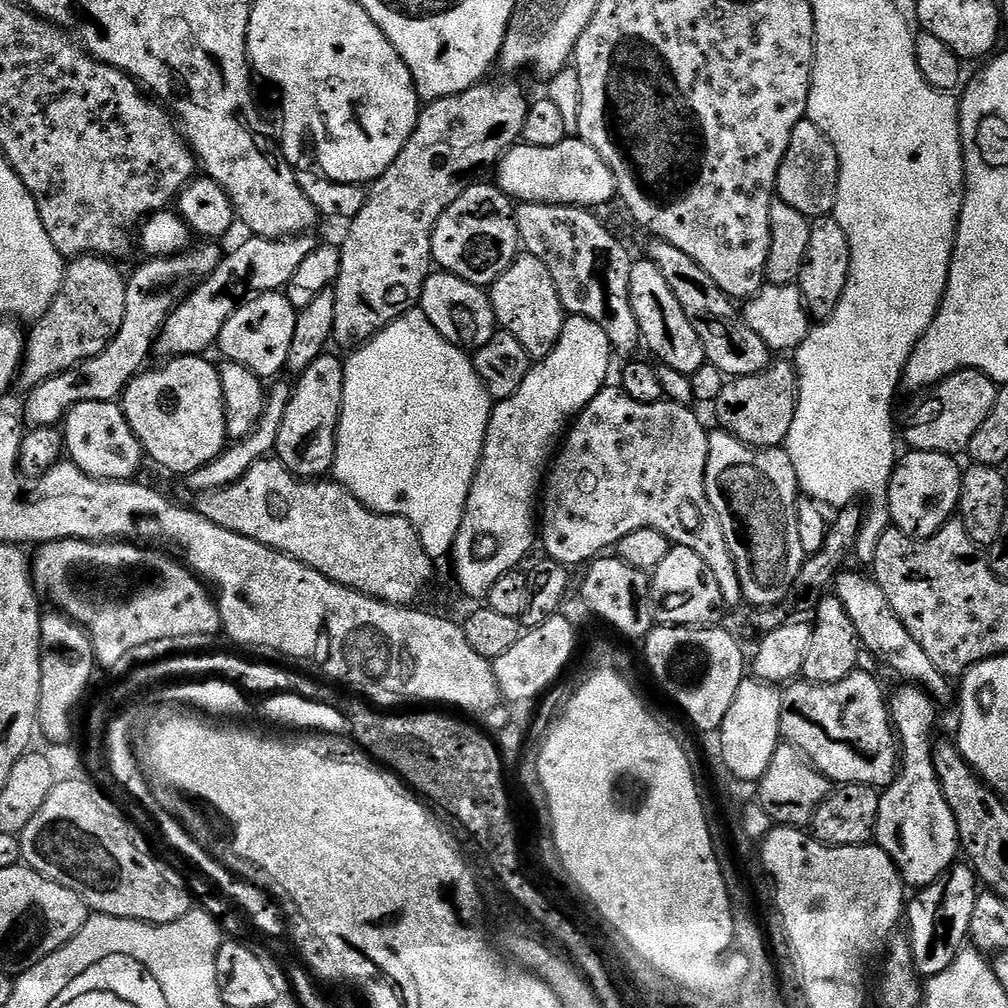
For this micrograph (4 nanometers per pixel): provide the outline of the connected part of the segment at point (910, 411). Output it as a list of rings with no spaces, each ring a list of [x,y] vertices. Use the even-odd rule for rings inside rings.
[[[961,368],[931,390],[913,395],[904,412],[903,443],[905,440],[907,447],[917,452],[963,453],[970,446],[970,438],[974,438],[978,426],[986,422],[986,414],[990,414],[990,406],[994,406],[997,387],[996,381],[986,373]]]

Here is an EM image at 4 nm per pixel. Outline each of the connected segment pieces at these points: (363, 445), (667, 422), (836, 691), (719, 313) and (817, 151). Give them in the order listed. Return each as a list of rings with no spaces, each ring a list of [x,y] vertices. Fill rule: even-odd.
[[[419,310],[399,316],[377,336],[373,336],[365,344],[359,345],[349,356],[352,357],[347,357],[344,360],[344,400],[340,403],[340,425],[336,431],[336,461],[332,463],[335,483],[345,488],[356,501],[371,508],[374,512],[382,515],[401,516],[410,522],[410,525],[417,531],[418,538],[421,539],[428,556],[447,557],[452,551],[454,542],[458,538],[458,530],[462,526],[470,486],[474,482],[474,474],[480,465],[480,455],[484,449],[484,439],[494,401],[484,389],[484,384],[474,370],[472,356],[465,349],[442,338],[442,334],[438,334],[438,330],[434,330],[430,318],[426,318],[426,314]]]
[[[605,386],[581,410],[580,415],[572,421],[567,429],[562,440],[562,447],[555,453],[554,459],[551,461],[550,471],[547,473],[546,483],[542,488],[542,544],[544,540],[544,548],[548,551],[545,552],[547,559],[557,560],[559,564],[565,566],[573,566],[572,564],[584,566],[597,559],[601,554],[607,553],[604,551],[607,548],[609,551],[619,540],[626,538],[626,534],[634,534],[634,530],[646,530],[647,528],[658,530],[658,534],[662,534],[673,545],[694,550],[694,554],[698,554],[698,558],[702,558],[702,562],[706,562],[706,566],[710,566],[710,574],[714,574],[714,578],[718,578],[718,586],[722,590],[725,605],[732,606],[732,604],[741,603],[740,579],[736,577],[736,568],[732,565],[732,559],[728,557],[726,538],[722,535],[722,526],[718,526],[714,506],[710,506],[704,493],[705,457],[702,455],[702,450],[708,447],[708,432],[700,425],[699,418],[691,412],[692,410],[691,407],[671,402],[659,404],[634,402],[634,398],[630,398],[616,386]]]
[[[857,670],[846,678],[829,684],[812,684],[800,678],[789,683],[780,693],[782,718],[780,734],[795,746],[817,770],[833,785],[864,784],[868,788],[883,790],[892,783],[898,771],[898,741],[889,715],[886,694],[868,672]]]
[[[652,238],[649,241],[646,259],[658,266],[662,278],[666,278],[670,290],[674,290],[674,298],[678,298],[682,314],[686,314],[690,326],[694,326],[694,334],[698,334],[698,342],[702,342],[707,363],[718,366],[726,378],[758,374],[773,363],[774,352],[747,325],[732,297],[720,289],[718,282],[714,282],[714,278],[710,278],[694,258],[690,258],[690,254],[682,254],[678,246],[670,246],[670,242],[665,240]]]
[[[805,118],[798,122],[798,126],[794,126],[790,134],[790,146],[786,146],[786,154],[778,166],[776,196],[786,202],[786,206],[794,206],[794,210],[803,216],[831,216],[836,211],[839,173],[838,154],[830,138],[826,138],[826,134],[822,134],[814,122]]]

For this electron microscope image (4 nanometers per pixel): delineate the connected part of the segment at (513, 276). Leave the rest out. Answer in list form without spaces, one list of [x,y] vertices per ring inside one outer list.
[[[527,254],[517,256],[490,286],[490,295],[497,325],[522,342],[522,350],[526,350],[530,359],[535,362],[552,353],[562,334],[566,313],[558,298],[554,278],[550,278],[550,270],[546,270],[541,260]]]

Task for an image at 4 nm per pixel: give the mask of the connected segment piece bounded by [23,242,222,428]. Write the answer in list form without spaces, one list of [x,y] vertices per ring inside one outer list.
[[[196,242],[193,246],[185,247],[183,252],[175,253],[171,256],[161,256],[159,258],[148,258],[133,270],[132,276],[127,277],[128,289],[126,290],[126,318],[122,318],[122,330],[118,330],[118,334],[110,342],[110,346],[106,346],[106,350],[102,350],[102,354],[98,354],[94,358],[90,358],[86,362],[82,362],[78,366],[74,366],[70,370],[66,370],[62,374],[58,374],[54,378],[50,378],[46,382],[42,382],[37,388],[31,389],[27,393],[28,396],[24,400],[24,416],[23,419],[29,420],[32,428],[55,428],[63,421],[68,412],[75,404],[81,404],[89,400],[90,402],[113,402],[119,401],[124,394],[124,387],[139,376],[144,364],[148,360],[148,355],[153,355],[154,345],[161,335],[164,323],[176,308],[177,304],[182,303],[189,292],[195,285],[204,281],[213,270],[215,270],[222,259],[222,251],[220,252],[220,244],[216,242]]]

